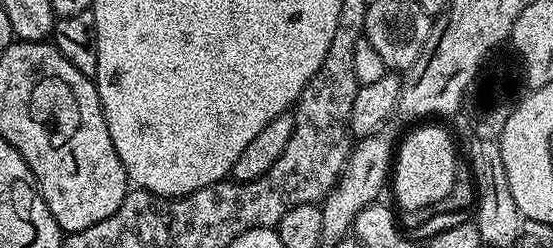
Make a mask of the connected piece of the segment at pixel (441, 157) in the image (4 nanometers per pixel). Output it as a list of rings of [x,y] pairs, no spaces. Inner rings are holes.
[[[425,123],[422,129],[417,129],[409,138],[406,139],[395,153],[395,164],[391,169],[391,189],[393,185],[393,193],[397,196],[397,201],[401,204],[402,210],[414,209],[415,207],[431,207],[435,203],[439,203],[439,199],[443,199],[443,195],[447,195],[447,191],[451,191],[451,187],[457,178],[457,167],[459,158],[453,150],[453,141],[449,138],[449,133],[445,129],[440,129],[440,124]]]

